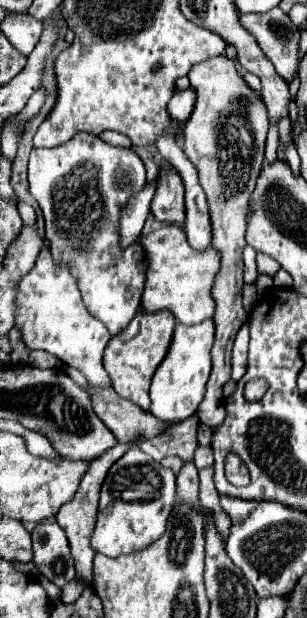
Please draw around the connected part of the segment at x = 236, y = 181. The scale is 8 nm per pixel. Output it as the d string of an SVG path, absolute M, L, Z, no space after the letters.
M228 56L208 58L194 65L188 78L194 88L196 102L184 128L184 154L200 172L200 184L206 192L210 206L212 246L222 252L222 268L216 276L216 284L212 290L212 296L216 300L216 344L212 348L212 374L206 384L206 394L196 412L202 424L214 428L224 420L222 386L230 380L230 356L234 336L248 316L242 308L242 250L246 246L248 204L264 160L268 116L264 98L244 82L236 60Z

